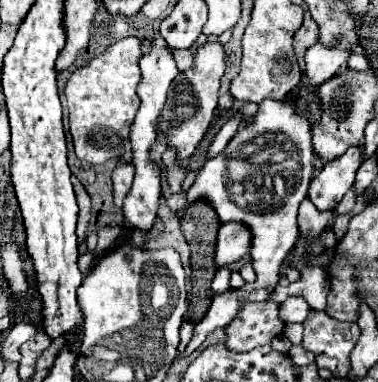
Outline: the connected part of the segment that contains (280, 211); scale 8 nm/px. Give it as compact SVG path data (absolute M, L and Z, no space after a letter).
M321 45L307 49L304 56L305 79L299 83L299 87L295 87L293 97L289 101L287 99L261 101L257 113L249 119L249 123L239 127L239 131L227 143L223 153L211 157L199 169L195 183L187 191L187 203L182 211L195 201L205 201L215 209L221 223L241 221L243 225L247 225L247 229L251 231L251 259L253 259L251 265L255 267L257 279L231 293L215 295L207 315L195 325L191 343L183 353L177 355L177 359L191 355L211 331L225 327L227 321L231 321L231 317L235 315L235 309L239 309L239 297L265 301L265 291L269 295L275 291L279 283L279 267L285 255L293 249L295 241L299 239L297 207L305 199L309 181L313 177L309 119L305 113L297 113L297 101L301 97L303 85L309 91L319 87L321 83L335 75L339 67L346 65L348 57L349 51L343 49L329 51Z

